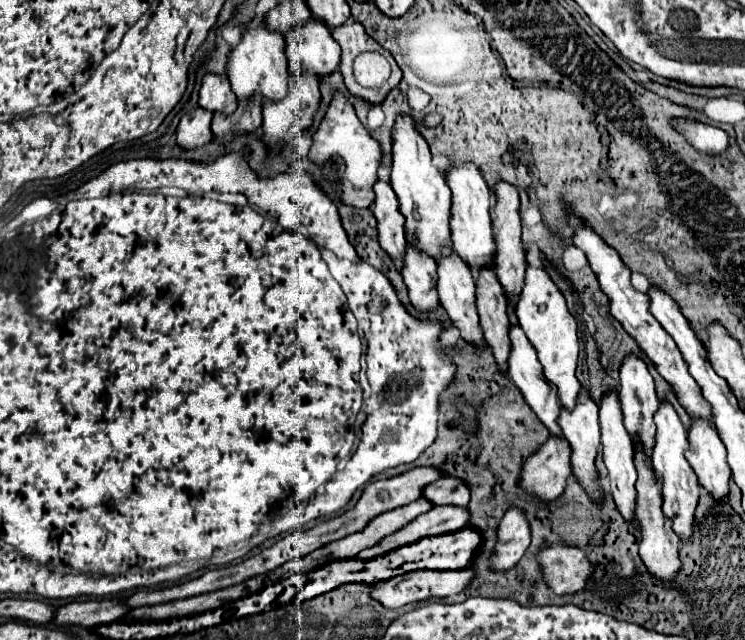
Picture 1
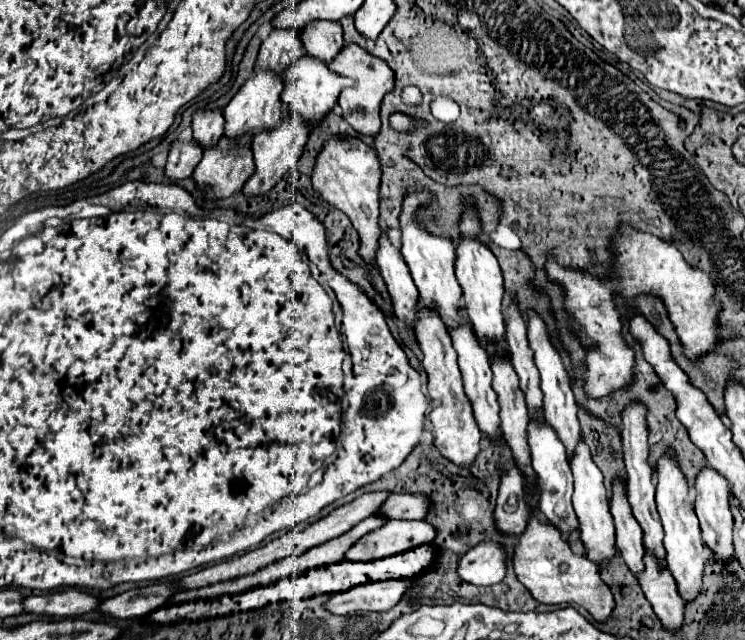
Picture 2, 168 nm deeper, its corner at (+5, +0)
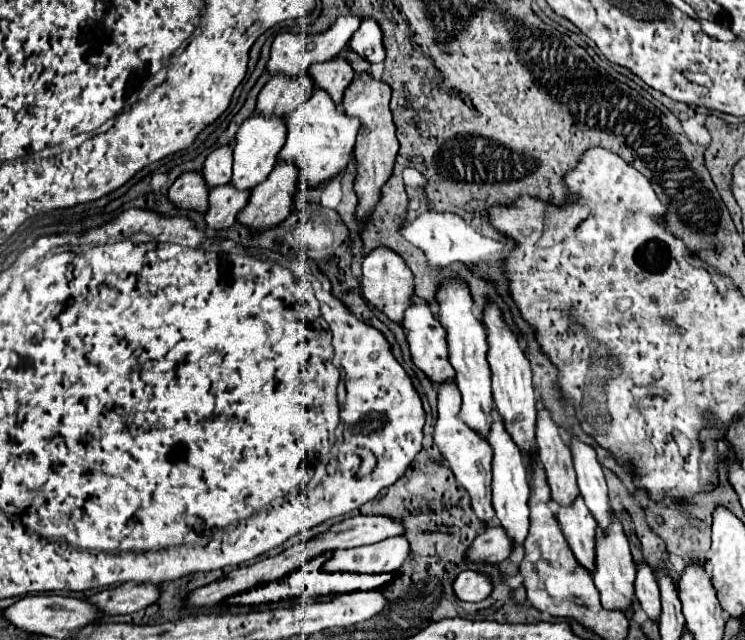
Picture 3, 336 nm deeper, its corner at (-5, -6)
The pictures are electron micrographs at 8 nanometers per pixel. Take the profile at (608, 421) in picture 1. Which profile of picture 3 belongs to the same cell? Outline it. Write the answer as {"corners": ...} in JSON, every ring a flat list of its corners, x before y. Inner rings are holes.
{"corners":[[648,564,638,566,638,574,636,574,636,600,640,602,642,610,648,614,650,620,658,622,660,620,660,590,658,590,658,582,656,576,652,574,652,568,648,568]]}

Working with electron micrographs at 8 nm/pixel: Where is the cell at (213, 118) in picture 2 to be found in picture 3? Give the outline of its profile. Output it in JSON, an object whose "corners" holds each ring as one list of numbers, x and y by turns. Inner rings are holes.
{"corners":[[222,146,222,148,214,150,208,156,202,174,204,174,208,190,216,188,220,184,228,184,232,178,232,150,230,150,230,146]]}

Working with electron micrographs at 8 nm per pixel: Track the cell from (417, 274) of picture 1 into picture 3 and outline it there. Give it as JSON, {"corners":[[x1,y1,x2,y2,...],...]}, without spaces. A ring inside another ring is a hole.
{"corners":[[444,384,438,388,438,420,434,426,434,444,440,448,442,456,448,460,458,484,462,488,466,488,466,492,470,494,470,502,472,502,472,510,476,512,478,520,484,526,494,526,496,522,496,512,492,508,492,448,490,444,480,438,466,422,462,422,458,418,460,414,460,392,456,388,456,384]]}

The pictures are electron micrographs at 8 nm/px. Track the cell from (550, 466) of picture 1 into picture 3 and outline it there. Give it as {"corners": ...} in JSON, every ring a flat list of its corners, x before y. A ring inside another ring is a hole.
{"corners":[[502,526,486,528,484,534,476,536,466,552,466,560,474,564,500,564,512,554,512,542,508,540]]}

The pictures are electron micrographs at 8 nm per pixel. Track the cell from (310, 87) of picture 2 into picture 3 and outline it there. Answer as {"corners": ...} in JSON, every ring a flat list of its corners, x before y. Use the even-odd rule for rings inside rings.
{"corners":[[312,90,310,98,300,106,288,120,288,138,284,148,278,154,278,160,286,160,298,166,300,172,300,186,304,192,310,192,316,186,328,184,336,178,346,166,348,156,354,150,356,134,360,122,356,118,348,118,344,112,336,108,332,98,324,90]]}

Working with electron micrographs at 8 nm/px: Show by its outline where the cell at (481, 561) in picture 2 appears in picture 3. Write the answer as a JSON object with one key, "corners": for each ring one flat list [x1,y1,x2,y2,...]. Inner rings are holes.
{"corners":[[464,570,454,580,454,594,462,602,482,602,492,592,492,582,488,576,474,570]]}

